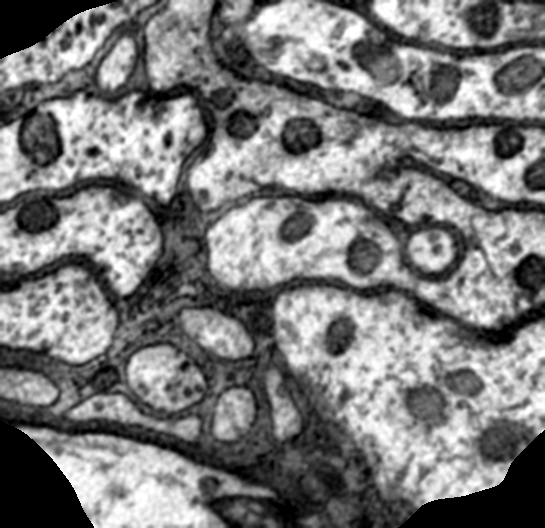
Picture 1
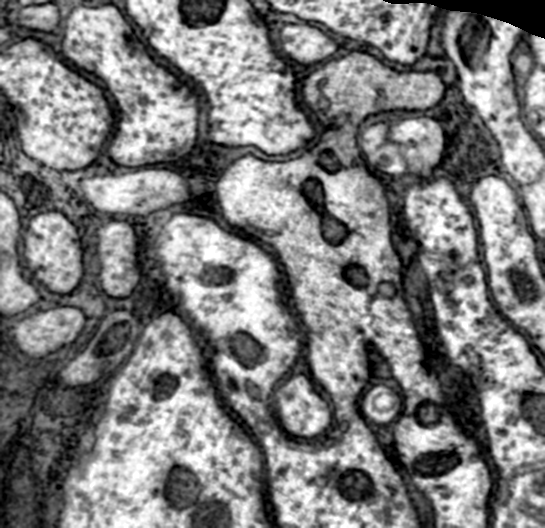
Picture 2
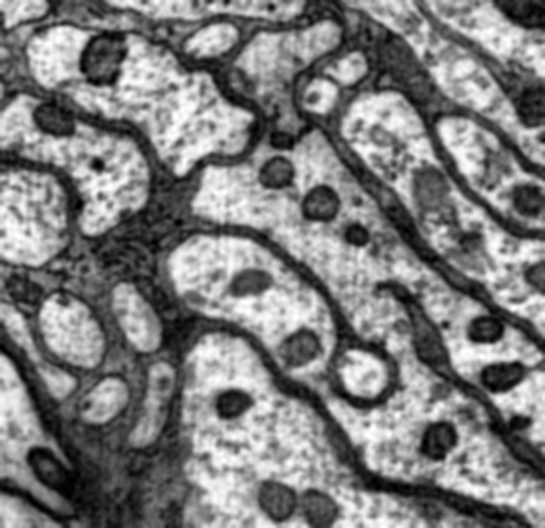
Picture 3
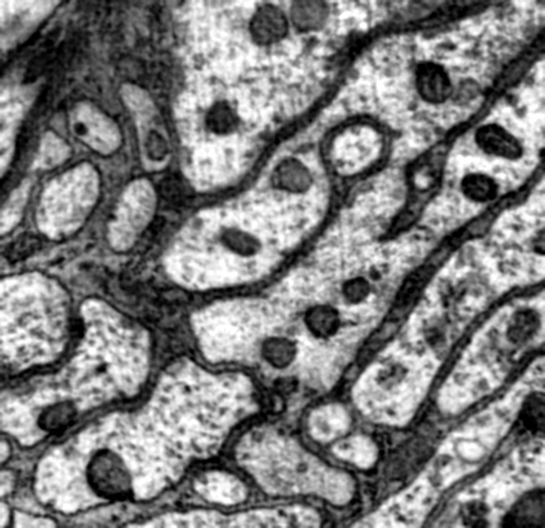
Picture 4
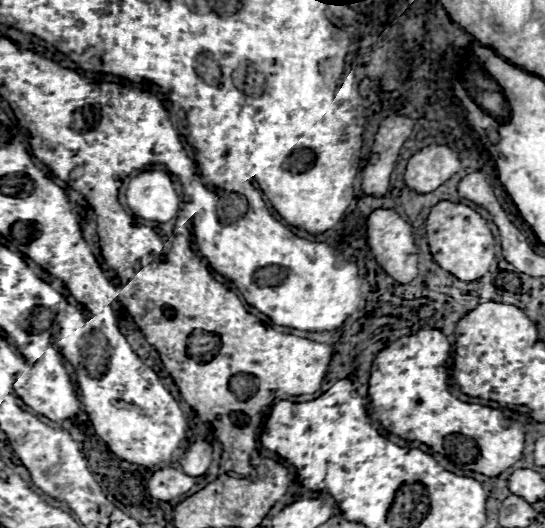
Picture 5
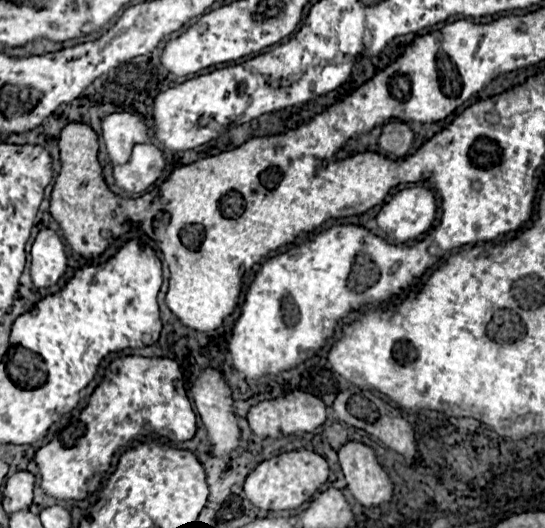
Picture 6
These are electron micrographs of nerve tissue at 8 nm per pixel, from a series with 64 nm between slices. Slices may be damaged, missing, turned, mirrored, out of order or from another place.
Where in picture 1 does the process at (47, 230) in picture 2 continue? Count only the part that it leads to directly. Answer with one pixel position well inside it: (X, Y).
(166, 379)

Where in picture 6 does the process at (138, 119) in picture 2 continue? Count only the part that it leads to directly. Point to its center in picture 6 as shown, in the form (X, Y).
(139, 396)

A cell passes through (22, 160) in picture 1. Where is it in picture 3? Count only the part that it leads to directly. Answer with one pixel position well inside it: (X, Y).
(183, 115)

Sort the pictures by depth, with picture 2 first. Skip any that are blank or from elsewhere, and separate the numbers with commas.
2, 6, 4, 3, 5, 1

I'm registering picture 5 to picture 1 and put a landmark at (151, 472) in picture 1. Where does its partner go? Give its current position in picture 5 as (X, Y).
(530, 179)

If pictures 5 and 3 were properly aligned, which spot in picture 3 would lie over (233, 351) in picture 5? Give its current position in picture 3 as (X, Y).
(290, 199)

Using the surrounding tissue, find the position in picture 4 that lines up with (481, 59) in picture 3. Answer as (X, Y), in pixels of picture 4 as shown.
(488, 460)

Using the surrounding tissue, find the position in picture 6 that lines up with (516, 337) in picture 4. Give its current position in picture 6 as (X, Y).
(263, 9)

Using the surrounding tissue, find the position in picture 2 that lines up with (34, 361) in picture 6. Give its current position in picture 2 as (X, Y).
(208, 15)

